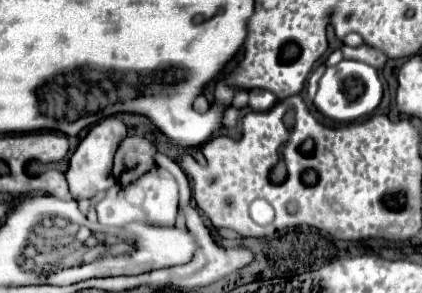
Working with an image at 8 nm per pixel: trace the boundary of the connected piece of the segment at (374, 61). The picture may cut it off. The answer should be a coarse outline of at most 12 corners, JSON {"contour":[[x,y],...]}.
{"contour":[[370,45],[348,47],[346,59],[384,69],[388,57]]}

